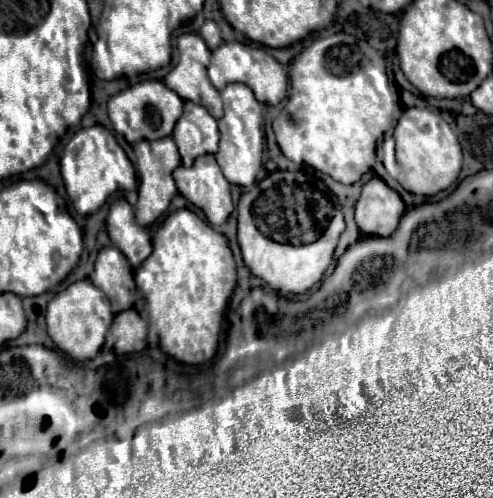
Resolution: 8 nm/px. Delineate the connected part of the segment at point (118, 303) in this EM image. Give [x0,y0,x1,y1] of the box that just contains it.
[91,247,137,313]

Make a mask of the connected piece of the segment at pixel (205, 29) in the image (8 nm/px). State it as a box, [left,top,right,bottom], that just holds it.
[199,21,223,49]

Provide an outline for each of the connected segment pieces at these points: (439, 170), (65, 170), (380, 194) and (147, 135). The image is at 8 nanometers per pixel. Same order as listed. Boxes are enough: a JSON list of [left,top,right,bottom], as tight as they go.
[[395,109,461,195],[61,125,137,215],[355,177,403,237],[107,81,183,145]]

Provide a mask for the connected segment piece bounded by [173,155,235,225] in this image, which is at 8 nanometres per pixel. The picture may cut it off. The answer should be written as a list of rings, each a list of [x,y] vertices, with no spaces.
[[[213,155],[195,159],[191,167],[177,167],[173,171],[179,193],[199,207],[211,225],[221,225],[233,213],[231,185],[223,177],[221,167]]]

